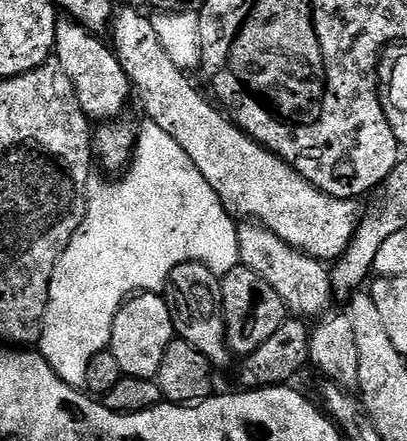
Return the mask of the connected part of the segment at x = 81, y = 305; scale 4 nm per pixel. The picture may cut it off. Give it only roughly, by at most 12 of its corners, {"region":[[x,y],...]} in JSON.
{"region":[[146,121],[91,180],[50,280],[44,356],[85,386],[113,321],[189,261],[240,263],[238,225]]}

